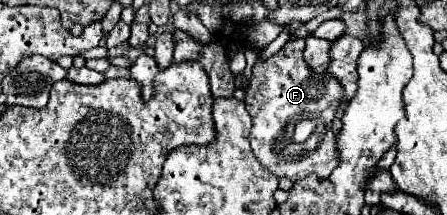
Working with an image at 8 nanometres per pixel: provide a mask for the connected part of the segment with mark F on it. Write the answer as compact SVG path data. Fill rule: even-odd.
M289 40L275 56L265 62L257 62L245 94L245 108L253 120L249 136L253 154L267 170L279 178L285 176L291 182L307 178L309 174L317 174L325 180L339 166L339 150L331 124L341 100L341 86L337 86L329 74L317 78L313 70L307 70L303 50L305 40ZM301 120L313 120L313 132L303 144L297 144L293 134Z

